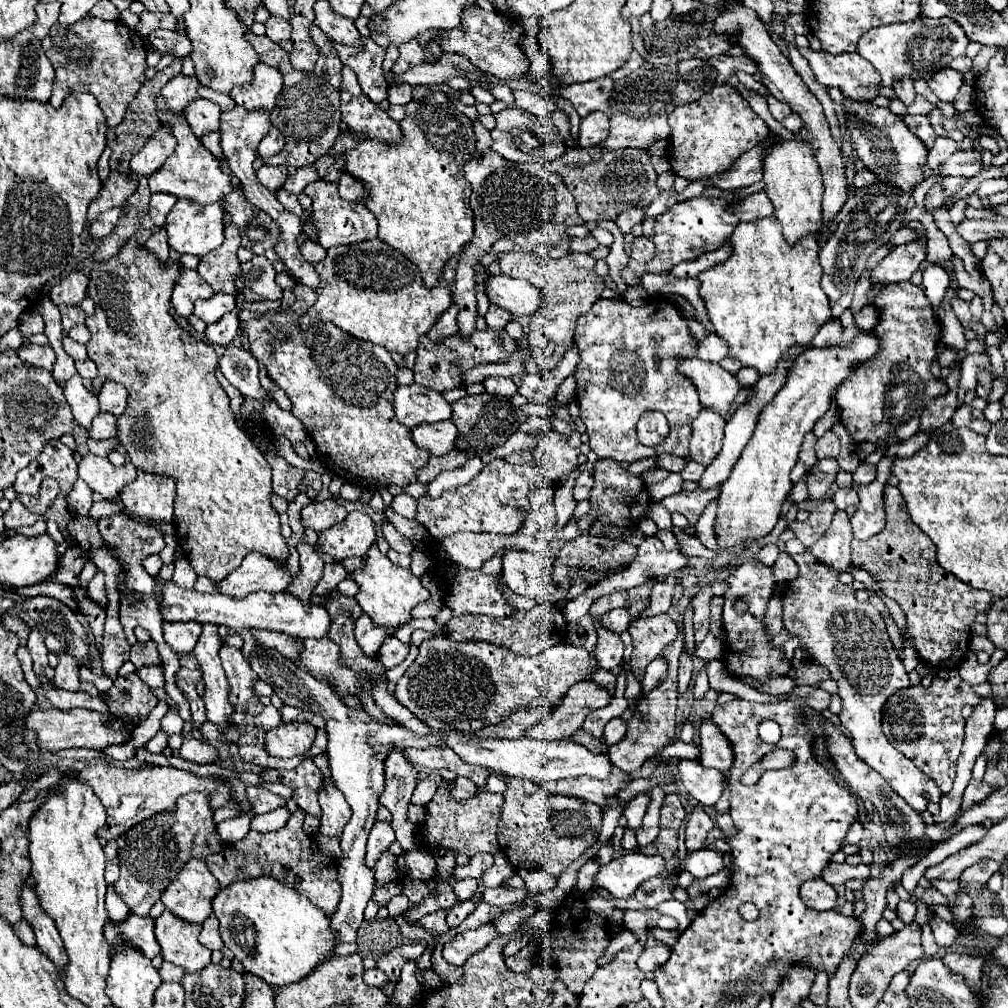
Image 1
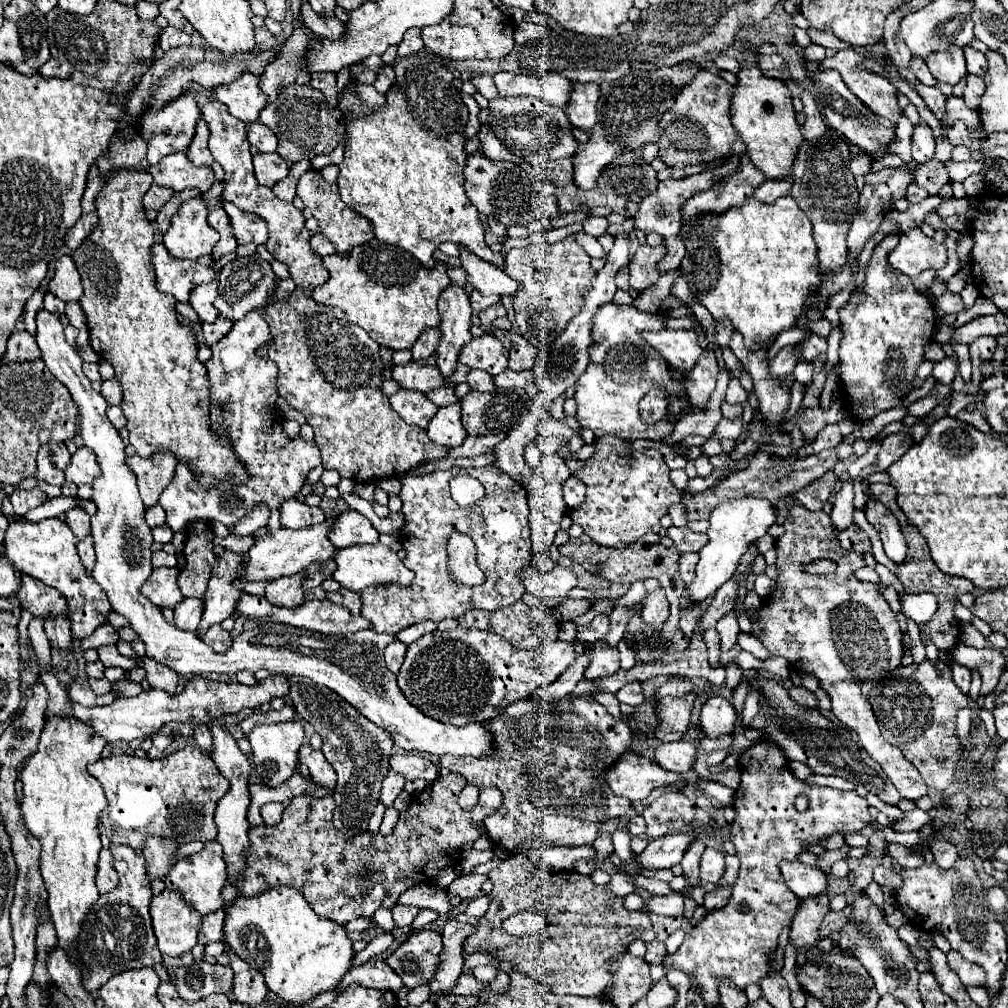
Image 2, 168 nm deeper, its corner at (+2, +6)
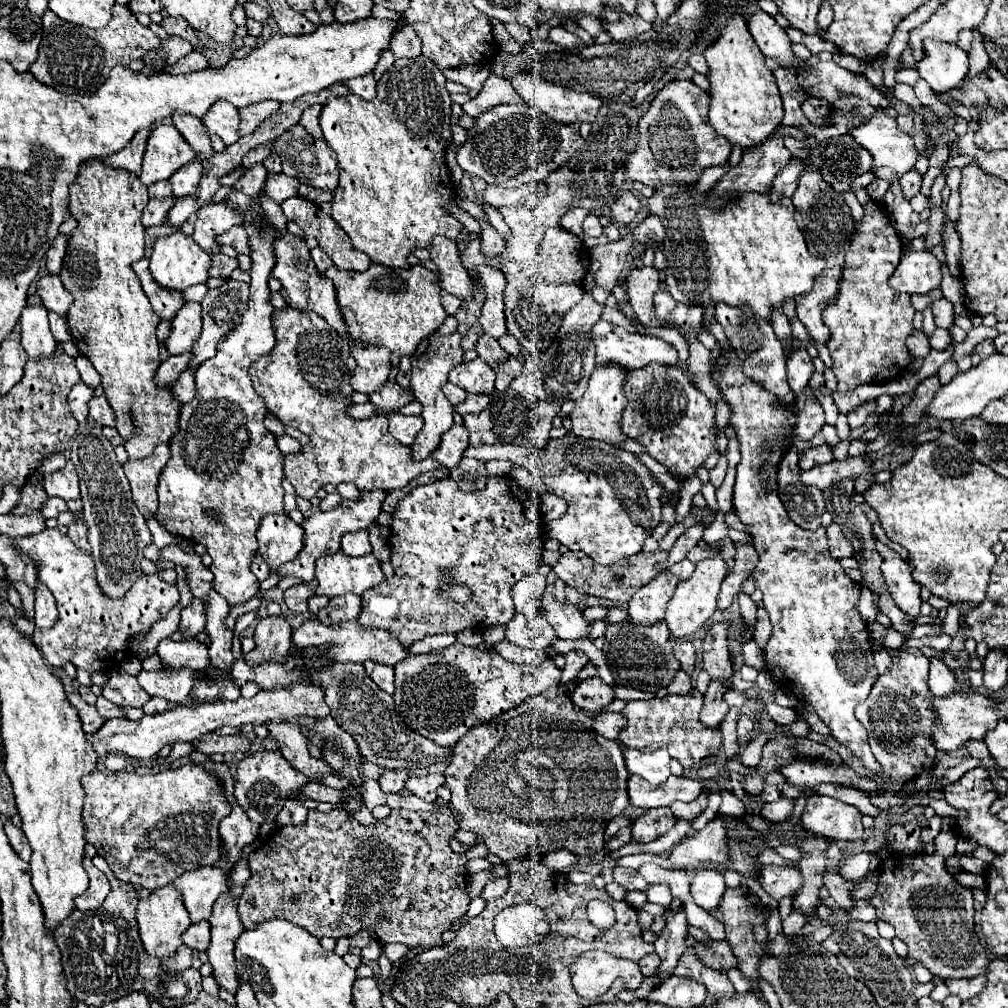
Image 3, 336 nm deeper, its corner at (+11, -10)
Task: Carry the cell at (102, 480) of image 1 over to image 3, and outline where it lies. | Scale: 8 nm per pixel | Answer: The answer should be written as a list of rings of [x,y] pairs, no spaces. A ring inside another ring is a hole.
[[[66,460],[66,466],[62,470],[46,474],[44,490],[48,496],[60,496],[64,500],[78,500],[80,486],[78,486],[78,474],[76,474],[74,464],[70,460]]]

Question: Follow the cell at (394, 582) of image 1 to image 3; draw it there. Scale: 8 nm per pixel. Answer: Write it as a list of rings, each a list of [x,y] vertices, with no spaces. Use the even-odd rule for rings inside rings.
[[[342,552],[318,560],[316,578],[316,594],[324,594],[328,598],[344,596],[348,592],[362,594],[364,590],[374,588],[386,580],[386,576],[380,570],[380,562],[372,554],[352,558]]]

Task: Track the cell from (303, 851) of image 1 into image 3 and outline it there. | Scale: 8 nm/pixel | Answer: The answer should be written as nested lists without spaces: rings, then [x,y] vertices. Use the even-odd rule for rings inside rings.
[[[438,800],[436,806],[436,812],[392,810],[392,814],[376,826],[362,826],[360,822],[348,820],[346,812],[338,808],[328,814],[308,810],[304,824],[282,826],[270,840],[254,850],[254,856],[250,856],[250,878],[244,884],[242,904],[238,906],[244,928],[250,930],[266,918],[280,916],[302,926],[316,938],[350,938],[360,930],[374,926],[376,938],[386,944],[402,942],[408,948],[440,946],[442,932],[450,930],[452,922],[462,918],[468,910],[466,862],[486,856],[486,848],[474,846],[470,848],[470,854],[456,854],[450,848],[450,840],[458,830],[458,820],[444,800]],[[278,874],[282,878],[278,878]],[[380,914],[386,916],[384,922],[378,922]]]

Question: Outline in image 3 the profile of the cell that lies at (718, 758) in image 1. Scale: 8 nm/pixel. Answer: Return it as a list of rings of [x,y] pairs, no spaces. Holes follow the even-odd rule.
[[[716,680],[710,682],[708,692],[704,694],[704,706],[702,706],[702,712],[700,712],[700,722],[706,728],[720,728],[724,716],[728,714],[728,704],[722,702],[722,694],[726,690],[728,688],[724,684],[718,684]]]

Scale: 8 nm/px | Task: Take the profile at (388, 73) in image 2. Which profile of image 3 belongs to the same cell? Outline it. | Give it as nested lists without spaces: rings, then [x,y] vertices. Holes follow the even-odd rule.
[[[372,74],[344,80],[344,84],[352,90],[352,94],[358,94],[364,100],[374,100],[376,98],[376,80],[374,80]]]

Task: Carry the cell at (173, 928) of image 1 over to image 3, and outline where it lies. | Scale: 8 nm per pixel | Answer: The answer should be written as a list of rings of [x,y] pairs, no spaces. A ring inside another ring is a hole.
[[[172,884],[154,890],[150,898],[140,898],[138,910],[136,910],[136,918],[138,918],[140,938],[142,938],[142,944],[144,944],[146,952],[150,956],[154,956],[154,958],[160,958],[162,962],[176,956],[176,950],[182,946],[182,934],[192,924],[190,916],[186,912],[186,906],[182,904],[180,892]]]

